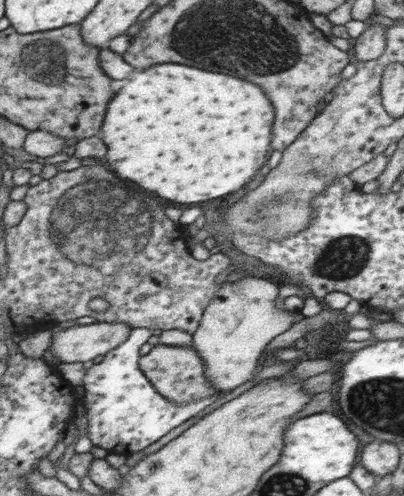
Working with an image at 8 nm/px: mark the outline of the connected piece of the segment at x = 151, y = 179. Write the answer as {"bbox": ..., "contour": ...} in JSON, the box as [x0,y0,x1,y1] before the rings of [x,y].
{"bbox":[101,63,272,203],"contour":[[[162,63],[158,67],[150,67],[146,71],[140,71],[134,79],[128,79],[126,85],[120,89],[120,93],[114,97],[114,103],[108,107],[108,117],[106,117],[106,127],[101,127],[101,137],[108,145],[108,163],[114,167],[114,171],[130,181],[140,183],[144,189],[158,193],[164,199],[176,201],[176,203],[202,203],[202,201],[212,201],[230,193],[240,191],[246,183],[250,183],[250,177],[258,171],[258,167],[266,161],[268,153],[272,151],[270,147],[270,125],[272,125],[272,107],[260,87],[252,85],[250,81],[222,75],[222,73],[212,73],[180,63]]]}

